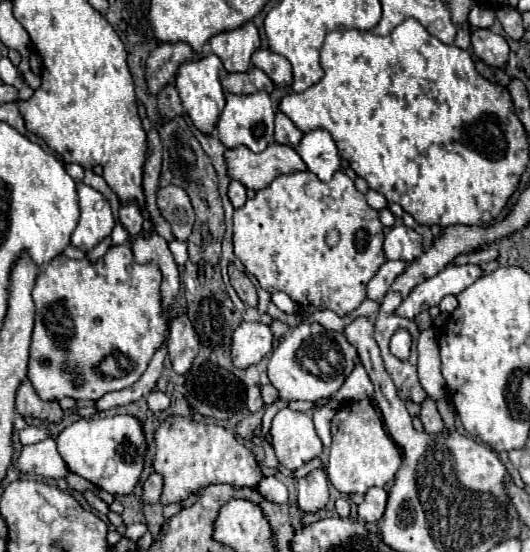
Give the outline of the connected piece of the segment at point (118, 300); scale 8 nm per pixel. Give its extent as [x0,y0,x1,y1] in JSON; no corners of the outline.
[28,244,168,402]

